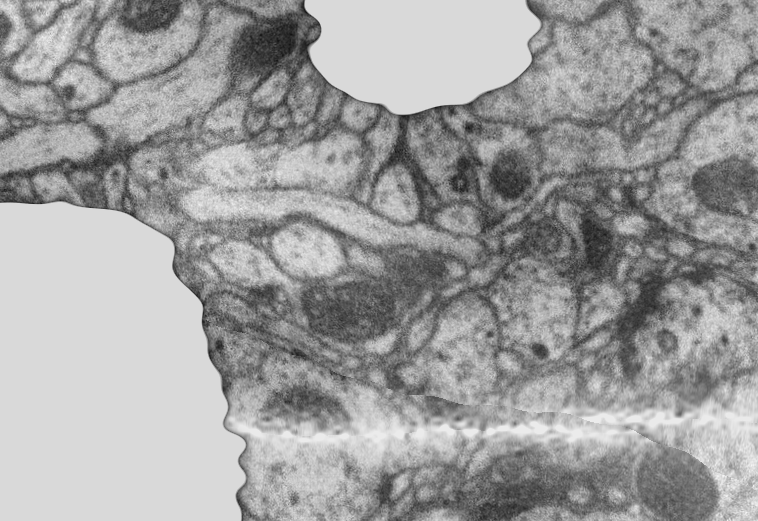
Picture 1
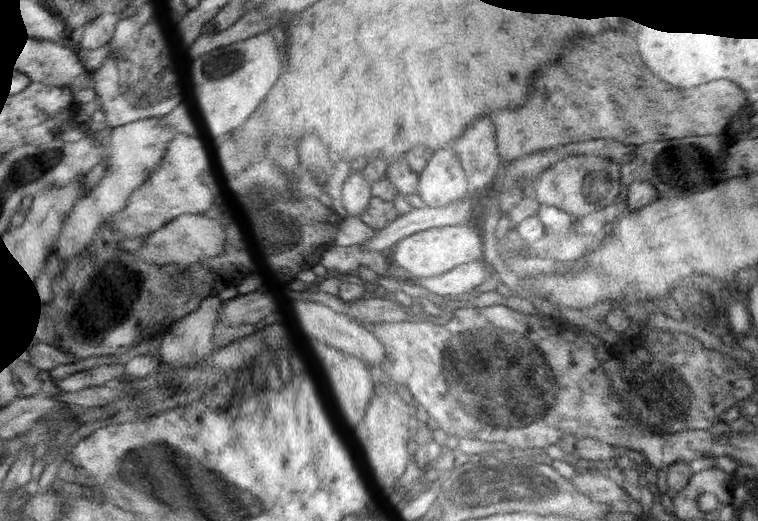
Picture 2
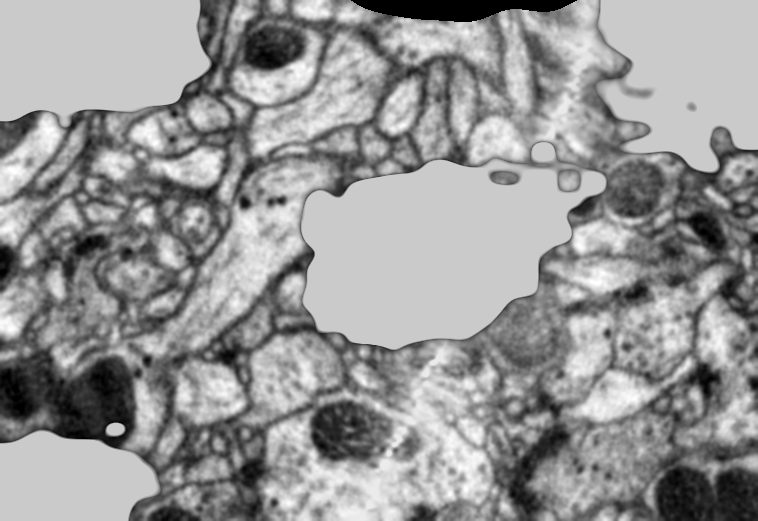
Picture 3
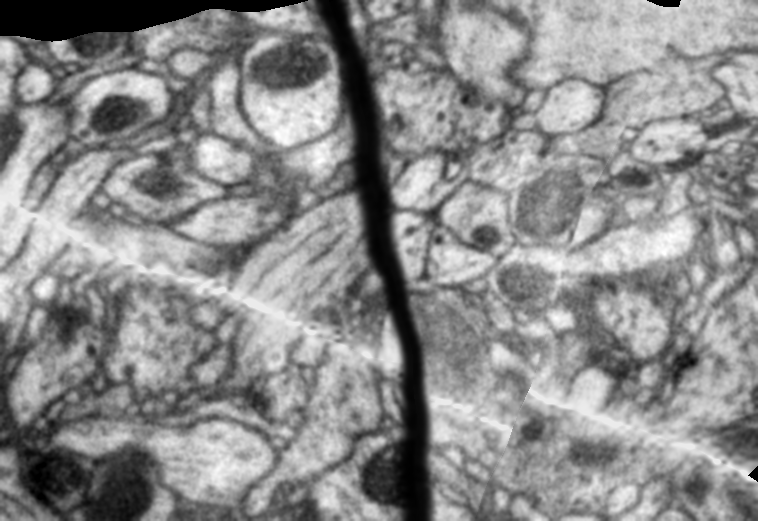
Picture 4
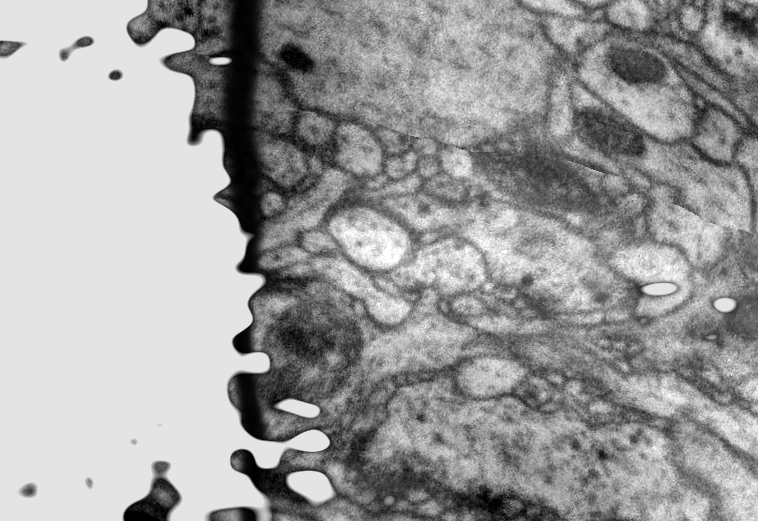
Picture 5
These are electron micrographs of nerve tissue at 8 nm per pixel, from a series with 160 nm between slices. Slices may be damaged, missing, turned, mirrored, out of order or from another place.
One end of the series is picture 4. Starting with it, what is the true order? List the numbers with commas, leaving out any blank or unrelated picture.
4, 3, 1, 5, 2

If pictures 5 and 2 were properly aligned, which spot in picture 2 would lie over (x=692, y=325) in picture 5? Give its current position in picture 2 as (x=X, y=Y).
(x=173, y=275)

